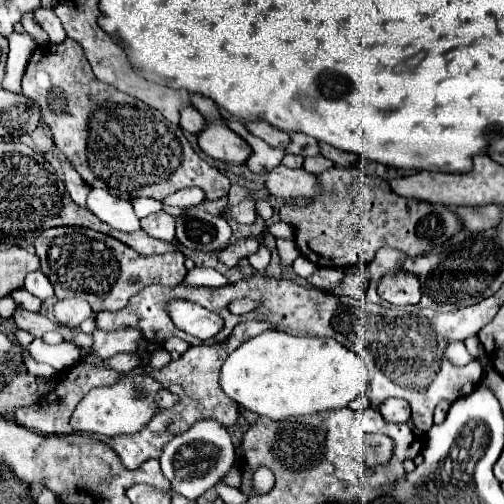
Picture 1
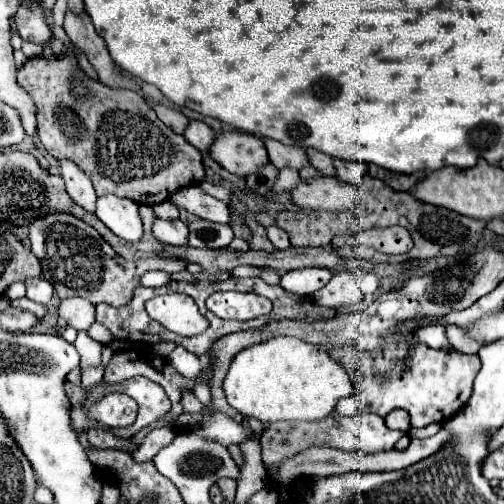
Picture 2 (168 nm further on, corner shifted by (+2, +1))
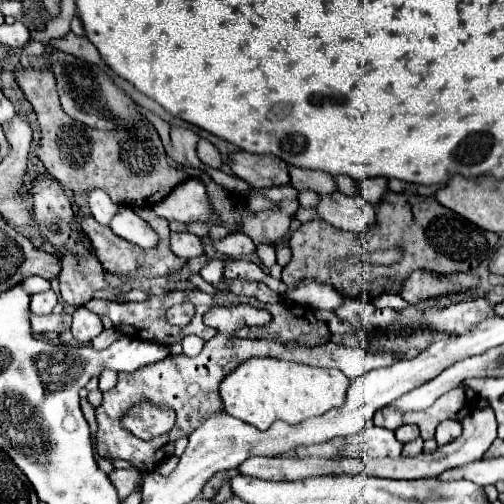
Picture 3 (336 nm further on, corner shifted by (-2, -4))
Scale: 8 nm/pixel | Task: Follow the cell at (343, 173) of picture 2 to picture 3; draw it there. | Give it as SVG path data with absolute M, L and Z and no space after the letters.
M382 176L369 178L368 180L360 180L356 184L358 184L358 192L362 194L362 198L366 202L370 202L372 206L378 206L382 194L388 190L388 180L382 178Z

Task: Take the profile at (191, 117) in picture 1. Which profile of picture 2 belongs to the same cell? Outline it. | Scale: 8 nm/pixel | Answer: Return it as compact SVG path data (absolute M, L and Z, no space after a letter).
M190 121L188 129L184 131L184 137L190 141L190 145L194 145L198 151L208 153L210 145L214 141L214 131L202 123L202 121Z

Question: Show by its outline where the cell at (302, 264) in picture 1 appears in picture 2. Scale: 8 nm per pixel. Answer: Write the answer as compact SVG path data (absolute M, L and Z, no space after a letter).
M308 267L308 269L298 269L298 271L288 271L286 275L282 275L280 287L286 289L288 293L310 297L312 293L322 289L330 281L330 277L332 273L328 269Z

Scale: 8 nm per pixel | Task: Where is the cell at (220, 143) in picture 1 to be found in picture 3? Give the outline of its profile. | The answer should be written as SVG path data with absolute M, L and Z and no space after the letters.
M236 150L228 158L228 166L234 176L254 188L268 188L290 182L286 164L272 154L248 154L244 150Z

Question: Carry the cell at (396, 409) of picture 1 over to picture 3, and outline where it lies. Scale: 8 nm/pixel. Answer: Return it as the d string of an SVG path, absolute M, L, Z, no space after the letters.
M404 424L404 426L400 426L400 428L396 430L396 438L398 438L402 444L412 442L412 440L418 438L418 436L420 436L420 430L418 430L418 426L414 426L414 424Z

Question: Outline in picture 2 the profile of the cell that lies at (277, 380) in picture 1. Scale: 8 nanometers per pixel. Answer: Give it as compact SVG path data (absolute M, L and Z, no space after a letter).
M276 337L244 349L234 357L224 379L228 403L240 415L266 425L276 421L320 421L334 409L338 399L348 397L352 391L350 375L326 349L296 337Z

